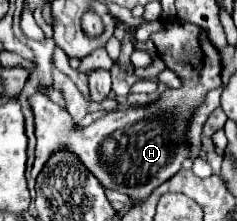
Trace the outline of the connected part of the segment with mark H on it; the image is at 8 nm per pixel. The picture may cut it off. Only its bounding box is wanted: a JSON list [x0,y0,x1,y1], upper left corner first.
[30,18,220,202]

